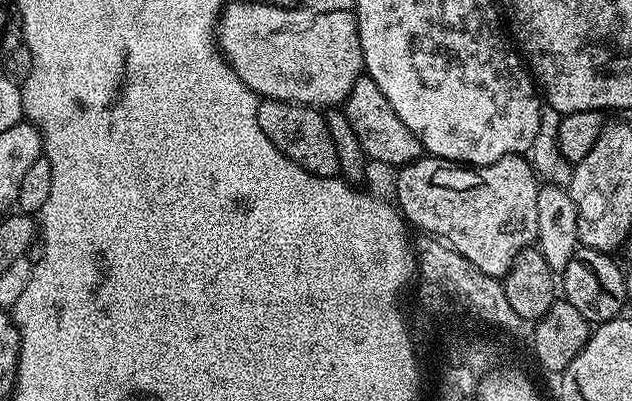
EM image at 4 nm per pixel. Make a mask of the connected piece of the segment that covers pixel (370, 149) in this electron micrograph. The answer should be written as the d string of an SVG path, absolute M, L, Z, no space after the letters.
M369 76L360 77L356 84L352 84L352 92L345 100L344 109L348 124L352 124L352 132L356 132L356 140L360 140L360 148L364 148L371 163L383 162L386 166L401 168L423 157L424 151L417 136L406 127L404 120L400 120L400 116L396 116L396 112L392 112L392 104L388 104L384 92L376 88Z

